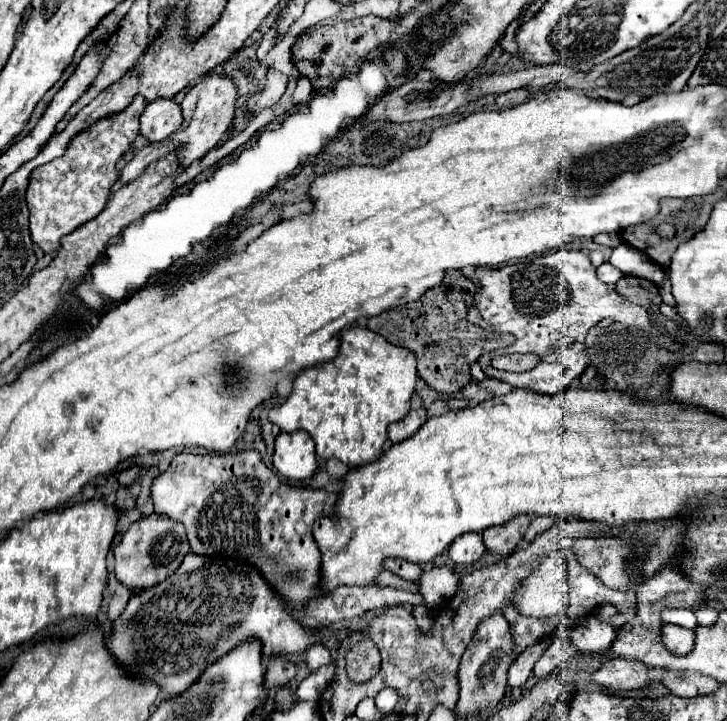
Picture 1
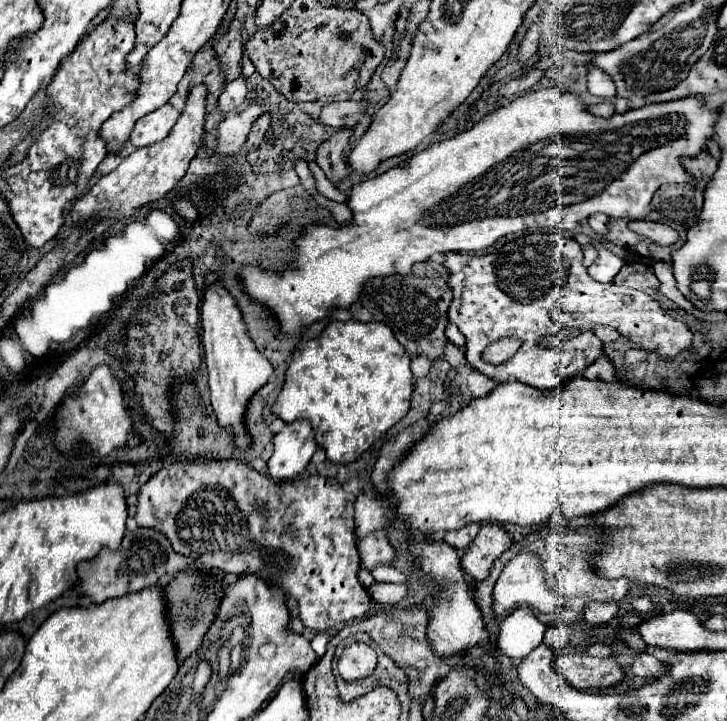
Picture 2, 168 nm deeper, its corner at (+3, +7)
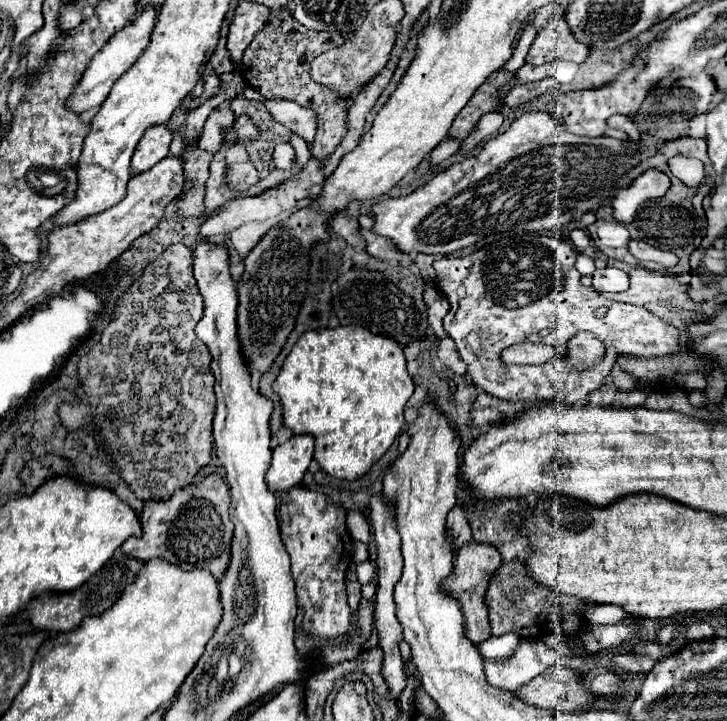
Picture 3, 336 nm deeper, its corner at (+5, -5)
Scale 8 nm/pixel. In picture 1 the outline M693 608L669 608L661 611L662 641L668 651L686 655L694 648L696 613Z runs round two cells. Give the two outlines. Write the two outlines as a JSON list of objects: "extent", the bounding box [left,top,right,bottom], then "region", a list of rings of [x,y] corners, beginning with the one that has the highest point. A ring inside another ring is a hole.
[{"extent":[661,608,698,630],"region":[[[669,608],[661,611],[661,617],[663,624],[673,623],[685,629],[695,630],[698,623],[694,612],[693,608]]]},{"extent":[662,623,694,655],"region":[[[673,623],[663,624],[662,641],[668,651],[676,655],[686,655],[694,648],[694,632]]]}]

